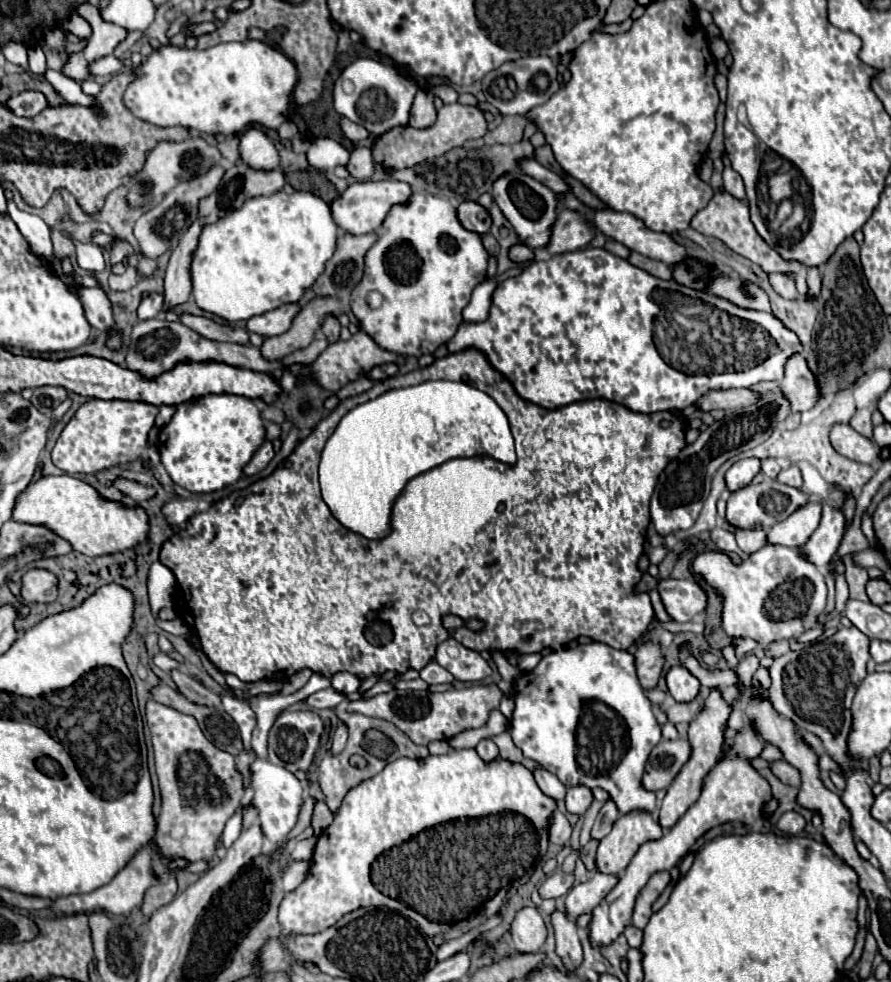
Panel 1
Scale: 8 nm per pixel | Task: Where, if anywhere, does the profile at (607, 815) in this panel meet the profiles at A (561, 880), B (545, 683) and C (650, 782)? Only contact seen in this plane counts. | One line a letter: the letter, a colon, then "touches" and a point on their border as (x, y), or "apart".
A: apart
B: touches (615, 804)
C: apart

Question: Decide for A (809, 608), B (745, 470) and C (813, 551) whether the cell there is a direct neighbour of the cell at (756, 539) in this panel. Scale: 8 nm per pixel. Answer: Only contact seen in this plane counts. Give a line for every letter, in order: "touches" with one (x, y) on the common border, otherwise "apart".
A: touches (758, 549)
B: apart
C: apart

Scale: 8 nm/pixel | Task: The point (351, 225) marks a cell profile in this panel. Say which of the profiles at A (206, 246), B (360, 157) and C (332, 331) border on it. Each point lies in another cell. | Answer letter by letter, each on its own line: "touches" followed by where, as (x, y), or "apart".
A: touches (332, 217)
B: touches (362, 181)
C: apart

